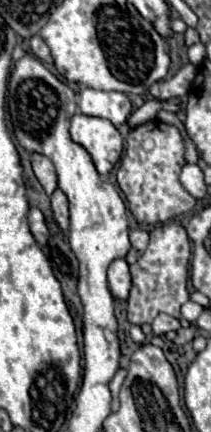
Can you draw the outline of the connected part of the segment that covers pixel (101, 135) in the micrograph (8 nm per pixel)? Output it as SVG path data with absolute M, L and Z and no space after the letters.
M83 113L71 119L71 139L87 149L101 177L107 177L123 151L123 139L111 121Z

